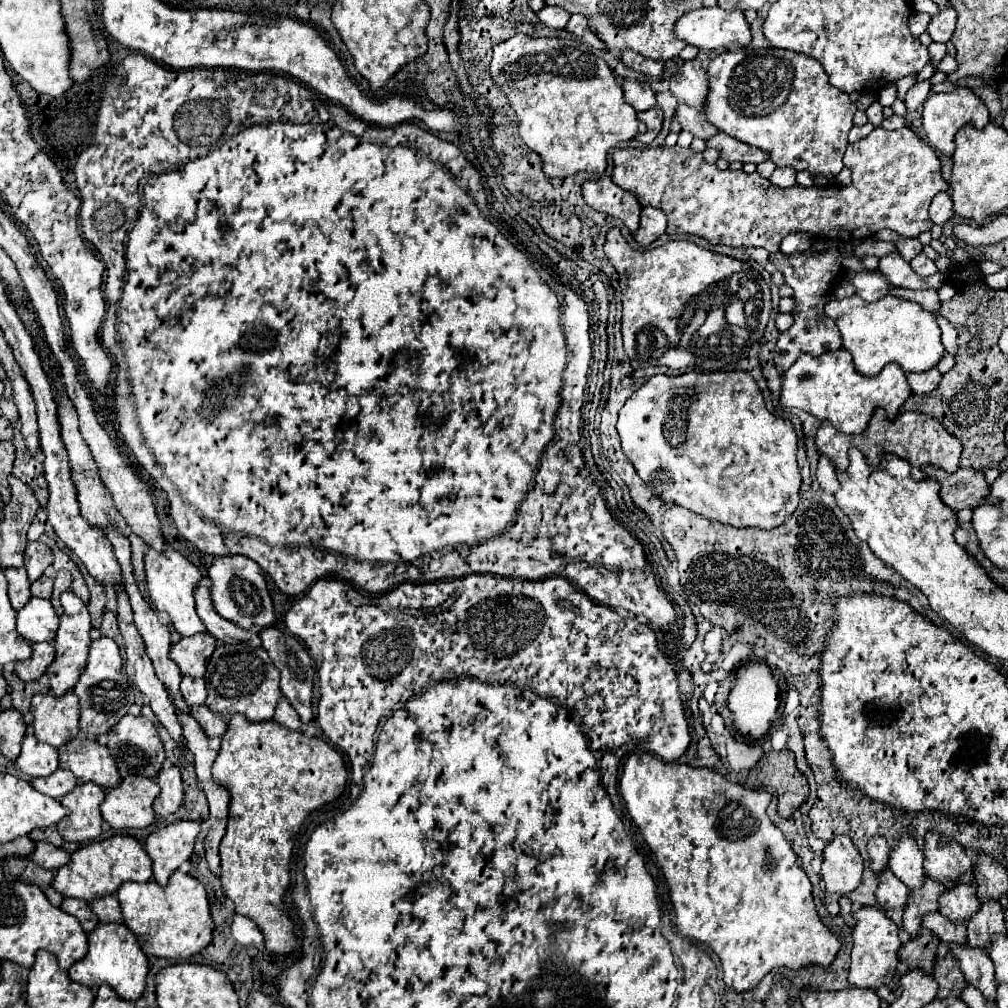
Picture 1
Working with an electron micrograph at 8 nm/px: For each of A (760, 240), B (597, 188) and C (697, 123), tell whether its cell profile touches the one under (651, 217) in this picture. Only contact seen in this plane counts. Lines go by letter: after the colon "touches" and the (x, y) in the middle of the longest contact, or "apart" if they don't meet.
A: touches (661, 210)
B: touches (639, 220)
C: apart

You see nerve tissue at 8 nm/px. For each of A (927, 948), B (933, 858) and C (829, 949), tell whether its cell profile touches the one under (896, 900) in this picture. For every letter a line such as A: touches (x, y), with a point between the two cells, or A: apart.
A: apart
B: apart
C: apart

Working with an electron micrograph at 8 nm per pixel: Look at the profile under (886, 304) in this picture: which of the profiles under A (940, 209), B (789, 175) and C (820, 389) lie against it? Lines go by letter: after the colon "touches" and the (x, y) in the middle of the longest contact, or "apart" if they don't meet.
A: apart
B: apart
C: touches (876, 374)

